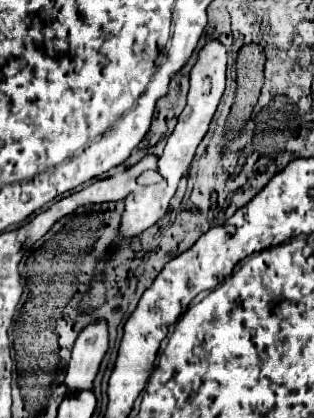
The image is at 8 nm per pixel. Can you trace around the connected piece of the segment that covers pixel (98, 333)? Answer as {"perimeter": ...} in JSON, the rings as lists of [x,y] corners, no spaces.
{"perimeter":[[[105,321],[93,323],[81,331],[73,347],[71,361],[67,363],[65,385],[69,391],[93,389],[93,379],[107,351],[107,339],[109,339],[109,333],[107,333]]]}

